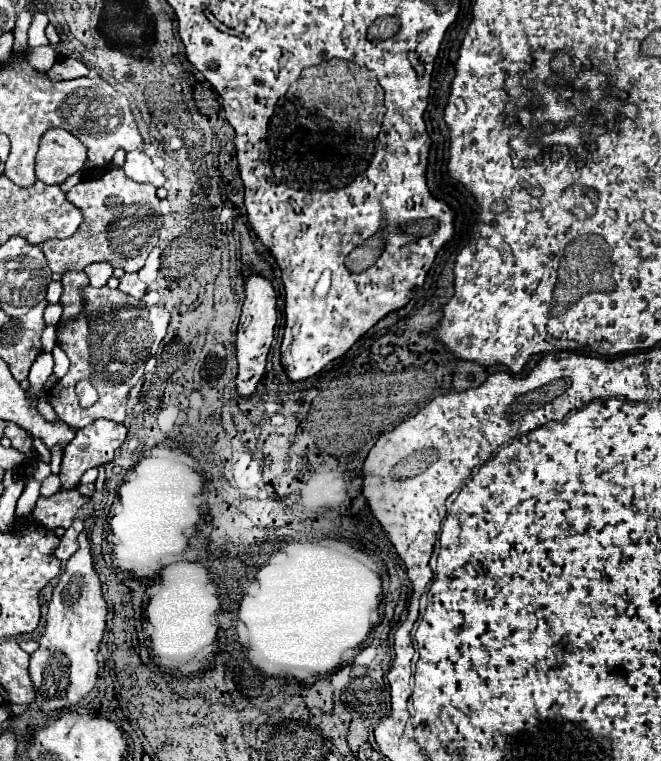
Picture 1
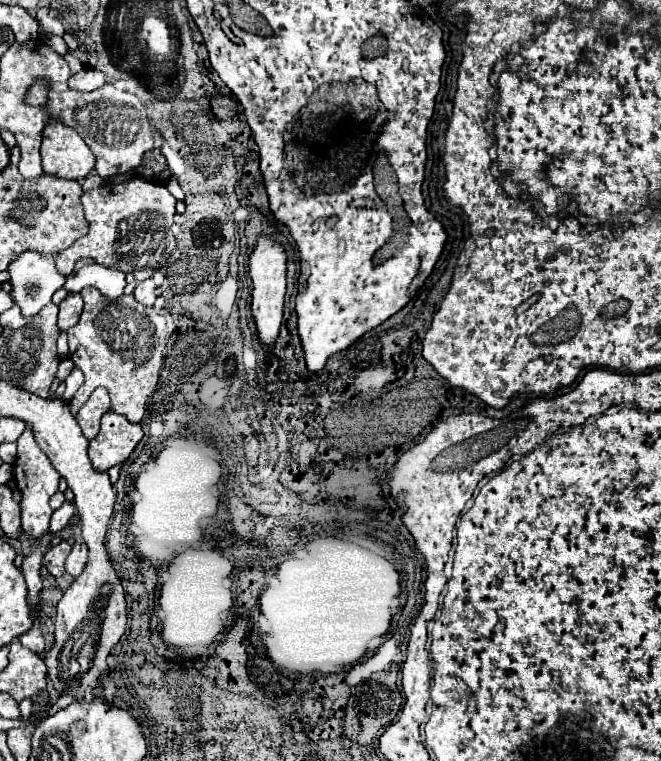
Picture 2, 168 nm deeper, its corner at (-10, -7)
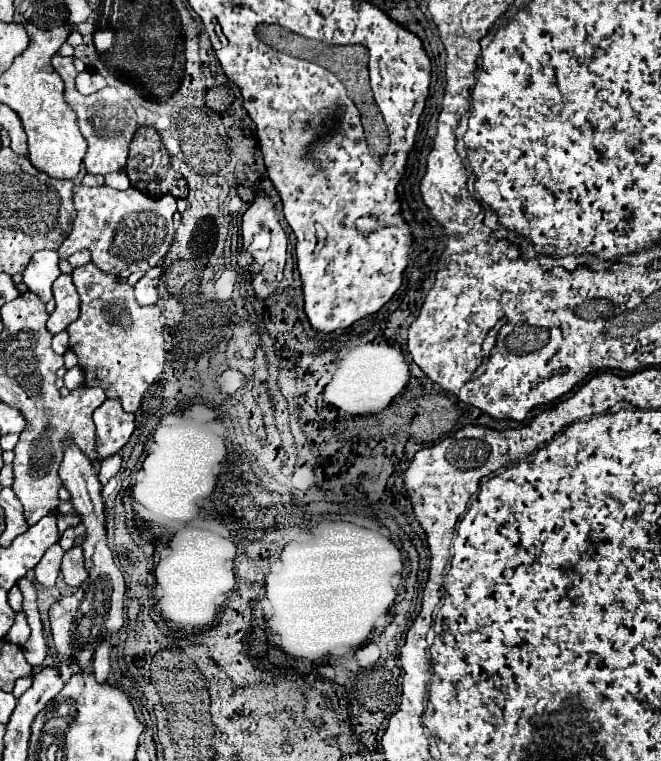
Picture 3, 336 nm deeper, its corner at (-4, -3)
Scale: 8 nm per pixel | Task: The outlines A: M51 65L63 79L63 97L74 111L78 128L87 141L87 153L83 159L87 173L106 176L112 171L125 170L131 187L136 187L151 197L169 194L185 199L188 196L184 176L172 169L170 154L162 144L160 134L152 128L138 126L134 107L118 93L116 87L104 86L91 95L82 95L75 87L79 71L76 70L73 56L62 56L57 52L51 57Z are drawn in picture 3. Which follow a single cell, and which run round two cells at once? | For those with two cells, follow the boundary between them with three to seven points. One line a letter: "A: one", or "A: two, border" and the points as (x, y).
A: two, border (138, 126), (129, 142), (125, 169)

